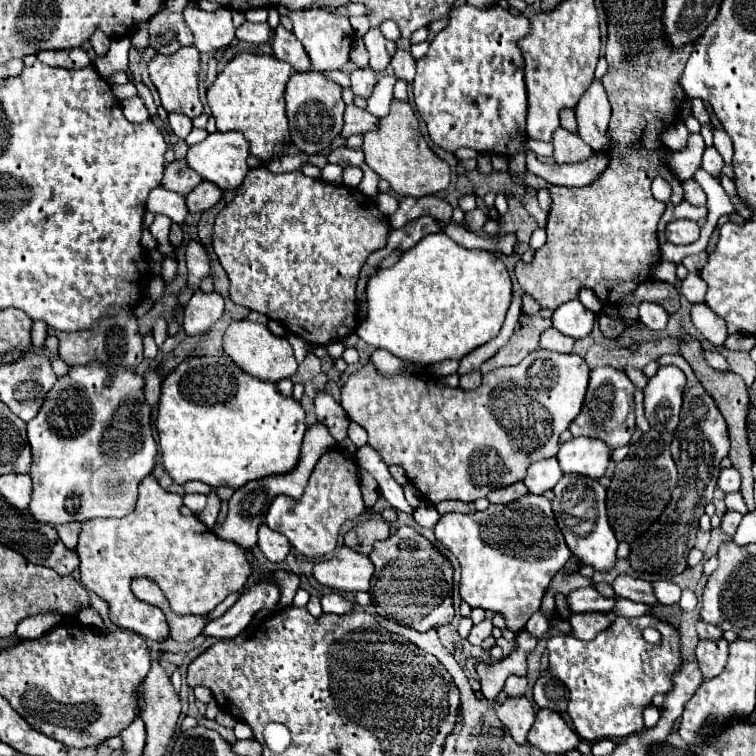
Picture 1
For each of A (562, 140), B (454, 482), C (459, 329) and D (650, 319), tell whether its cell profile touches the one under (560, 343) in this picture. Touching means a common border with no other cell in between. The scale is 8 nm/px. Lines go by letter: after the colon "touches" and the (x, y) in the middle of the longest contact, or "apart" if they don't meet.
A: apart
B: touches (553, 350)
C: apart
D: apart

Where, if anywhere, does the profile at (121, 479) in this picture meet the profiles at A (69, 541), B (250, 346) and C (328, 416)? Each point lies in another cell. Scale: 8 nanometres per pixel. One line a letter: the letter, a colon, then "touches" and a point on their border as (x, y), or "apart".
A: touches (67, 522)
B: apart
C: apart

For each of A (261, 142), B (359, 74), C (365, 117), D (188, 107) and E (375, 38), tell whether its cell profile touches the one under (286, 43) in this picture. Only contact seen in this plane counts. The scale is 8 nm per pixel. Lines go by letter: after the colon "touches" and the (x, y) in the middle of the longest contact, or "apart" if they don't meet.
A: touches (283, 61)
B: apart
C: apart
D: apart
E: apart

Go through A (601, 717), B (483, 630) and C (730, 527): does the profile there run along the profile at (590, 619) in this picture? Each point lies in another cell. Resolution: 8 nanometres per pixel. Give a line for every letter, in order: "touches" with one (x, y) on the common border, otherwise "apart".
A: touches (595, 636)
B: apart
C: apart

